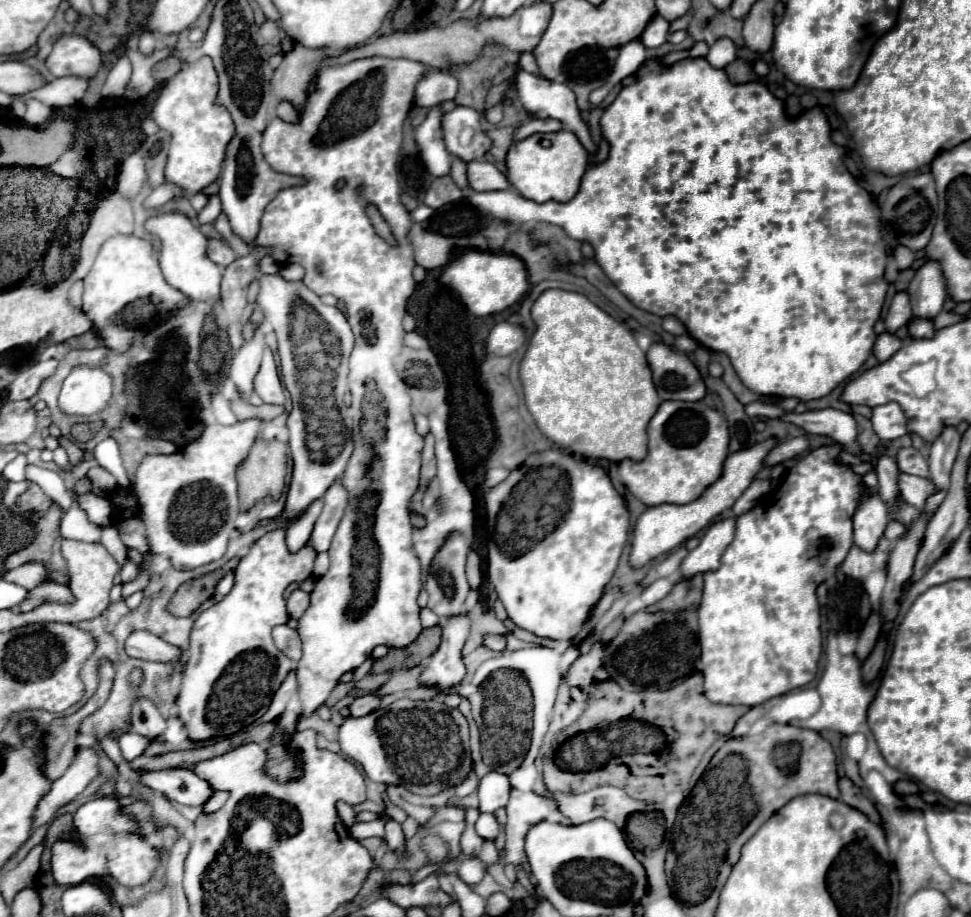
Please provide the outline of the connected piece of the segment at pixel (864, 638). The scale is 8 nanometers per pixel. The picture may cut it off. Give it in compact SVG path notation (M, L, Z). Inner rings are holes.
M873 610L871 616L867 618L863 630L861 630L859 644L857 644L857 650L855 650L855 654L857 654L859 660L865 660L869 656L871 648L875 646L875 640L879 636L879 632L881 632L881 612Z

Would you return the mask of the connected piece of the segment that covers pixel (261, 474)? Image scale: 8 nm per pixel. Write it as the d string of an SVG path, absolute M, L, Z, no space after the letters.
M257 438L251 446L247 458L237 468L237 482L239 482L239 502L241 510L249 510L259 498L271 496L279 498L285 486L285 472L287 472L287 446L283 446L277 440L265 442L263 438Z

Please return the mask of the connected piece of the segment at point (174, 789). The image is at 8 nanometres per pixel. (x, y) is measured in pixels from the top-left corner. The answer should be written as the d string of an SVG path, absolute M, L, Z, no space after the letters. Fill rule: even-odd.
M169 768L169 770L139 770L139 778L145 786L165 794L169 800L179 804L203 806L213 790L201 778L195 778L189 770Z

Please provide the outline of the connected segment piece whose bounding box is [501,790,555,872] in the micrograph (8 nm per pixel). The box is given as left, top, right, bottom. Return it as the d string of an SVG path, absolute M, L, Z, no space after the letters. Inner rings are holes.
M513 790L511 800L507 804L507 824L505 824L507 846L505 846L505 858L501 860L501 864L517 866L519 862L525 862L525 868L529 872L527 858L523 852L523 836L529 826L533 826L535 822L553 818L553 814L555 814L553 802L533 792Z

